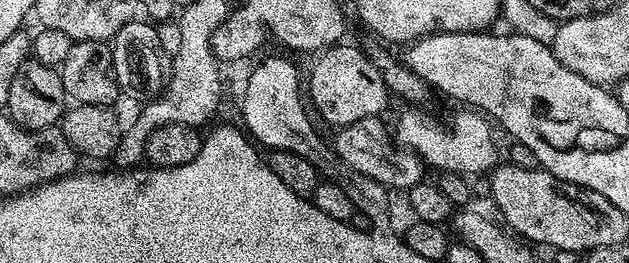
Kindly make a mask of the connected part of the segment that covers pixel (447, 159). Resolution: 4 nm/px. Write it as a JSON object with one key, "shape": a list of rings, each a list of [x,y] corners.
{"shape":[[[460,108],[449,126],[435,122],[424,110],[404,110],[396,118],[394,138],[399,145],[420,157],[425,167],[432,166],[436,172],[450,172],[472,176],[491,171],[497,165],[496,138],[492,135],[494,126],[485,115],[471,109]]]}

